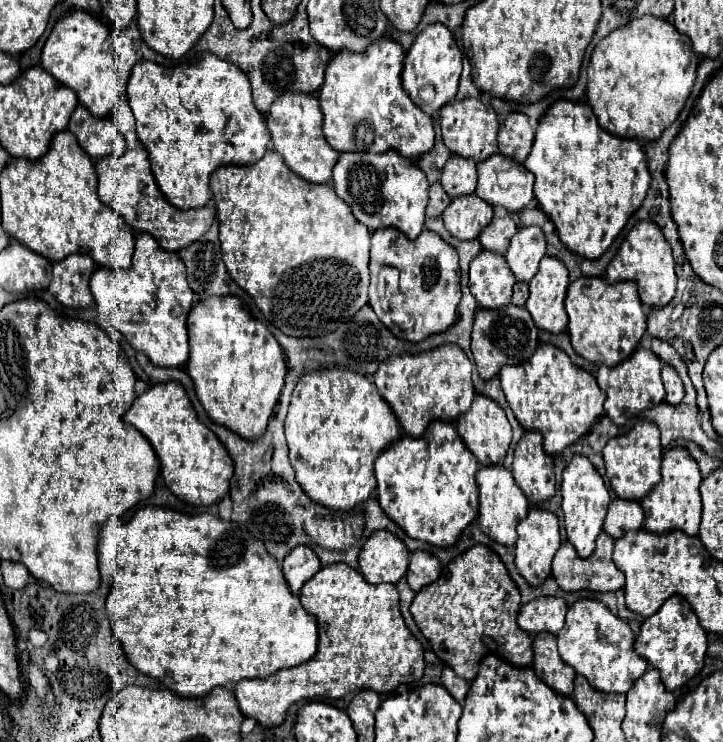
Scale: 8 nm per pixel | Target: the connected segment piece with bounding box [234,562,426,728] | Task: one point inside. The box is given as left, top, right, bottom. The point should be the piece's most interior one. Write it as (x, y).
(364, 643)

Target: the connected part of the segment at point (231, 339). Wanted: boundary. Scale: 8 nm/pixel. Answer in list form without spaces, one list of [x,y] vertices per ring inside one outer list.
[[[210,296],[208,300],[196,302],[192,306],[192,312],[188,314],[188,334],[190,334],[190,356],[186,372],[194,380],[198,400],[208,412],[208,416],[216,424],[230,428],[242,438],[252,440],[262,436],[274,412],[286,376],[284,352],[276,342],[276,338],[270,334],[264,322],[260,322],[246,310],[244,302],[236,296]]]

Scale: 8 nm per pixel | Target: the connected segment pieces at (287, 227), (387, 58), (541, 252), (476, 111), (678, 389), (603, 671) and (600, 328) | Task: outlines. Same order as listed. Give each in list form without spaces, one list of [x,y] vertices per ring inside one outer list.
[[[268,150],[264,154],[262,160],[258,160],[252,166],[220,166],[216,168],[216,172],[212,172],[210,176],[210,188],[216,200],[216,208],[218,208],[218,224],[220,224],[220,244],[222,244],[222,260],[228,268],[228,274],[232,276],[232,280],[244,288],[256,302],[256,306],[262,310],[264,318],[280,328],[286,336],[324,336],[328,332],[334,332],[342,322],[350,320],[364,304],[368,304],[368,284],[370,284],[370,272],[368,272],[368,260],[370,260],[370,230],[364,228],[364,224],[360,224],[354,216],[352,210],[348,208],[348,204],[344,204],[344,200],[340,200],[336,196],[336,190],[332,188],[332,184],[312,184],[306,182],[304,178],[300,178],[298,174],[294,174],[282,160],[282,156],[274,150]]]
[[[380,38],[372,42],[364,52],[340,50],[326,68],[326,80],[320,88],[320,108],[324,114],[322,130],[328,144],[336,152],[388,152],[396,150],[406,158],[418,158],[434,144],[432,118],[426,116],[402,90],[402,62],[404,50],[396,40]]]
[[[524,226],[516,232],[506,252],[506,260],[520,282],[530,282],[538,272],[540,260],[546,256],[544,232],[538,226]]]
[[[464,98],[464,100],[448,102],[440,110],[440,126],[442,126],[442,140],[452,154],[458,154],[462,158],[472,158],[472,160],[486,160],[498,152],[496,134],[500,122],[494,108],[482,102],[480,98]]]
[[[664,364],[662,366],[662,380],[664,380],[664,388],[666,388],[666,402],[678,404],[684,398],[684,386],[682,386],[678,372],[672,366]]]
[[[594,598],[576,600],[568,608],[564,628],[558,632],[560,658],[564,658],[568,666],[582,674],[592,684],[592,688],[602,692],[626,694],[632,682],[646,672],[648,662],[634,652],[632,644],[634,632],[626,620],[612,614],[600,600]]]
[[[578,278],[568,286],[566,312],[574,350],[594,364],[620,364],[620,360],[628,360],[646,330],[646,314],[636,284],[630,280],[608,284],[602,278]]]

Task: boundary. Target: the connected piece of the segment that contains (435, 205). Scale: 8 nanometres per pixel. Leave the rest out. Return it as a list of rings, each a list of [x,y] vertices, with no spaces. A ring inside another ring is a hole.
[[[436,182],[430,186],[430,202],[428,202],[428,208],[426,208],[426,216],[428,218],[438,218],[442,216],[442,212],[446,210],[446,206],[450,204],[452,200],[448,198],[448,194],[444,192],[442,184]]]

